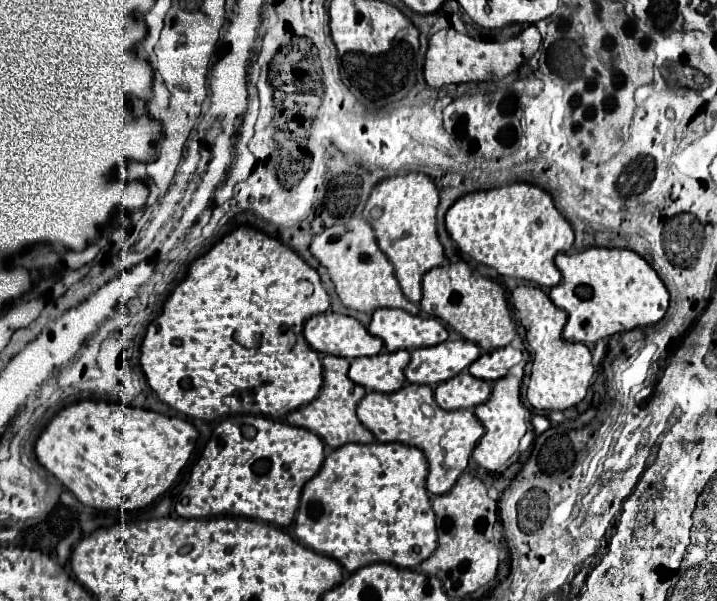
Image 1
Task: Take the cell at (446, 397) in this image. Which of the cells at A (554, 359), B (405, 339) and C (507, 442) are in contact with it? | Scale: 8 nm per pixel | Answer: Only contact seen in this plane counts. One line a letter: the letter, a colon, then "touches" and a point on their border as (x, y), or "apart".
A: apart
B: apart
C: touches (486, 400)

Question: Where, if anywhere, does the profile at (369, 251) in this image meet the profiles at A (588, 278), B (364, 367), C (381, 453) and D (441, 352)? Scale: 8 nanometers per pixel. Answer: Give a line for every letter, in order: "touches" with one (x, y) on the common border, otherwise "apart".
A: apart
B: apart
C: apart
D: apart

